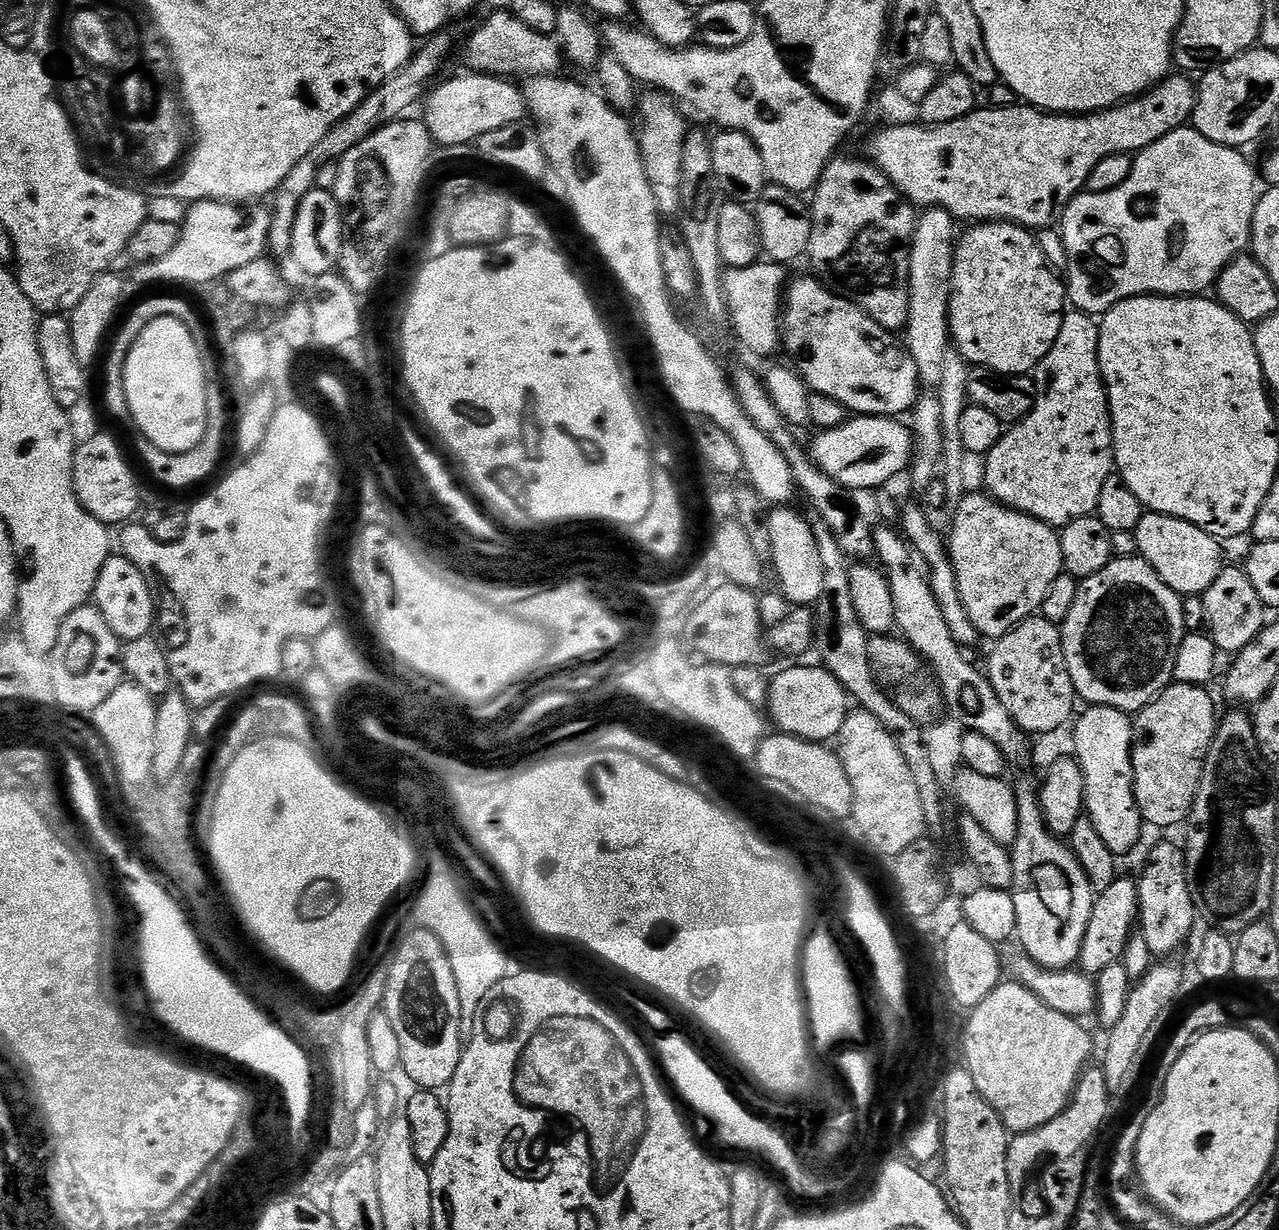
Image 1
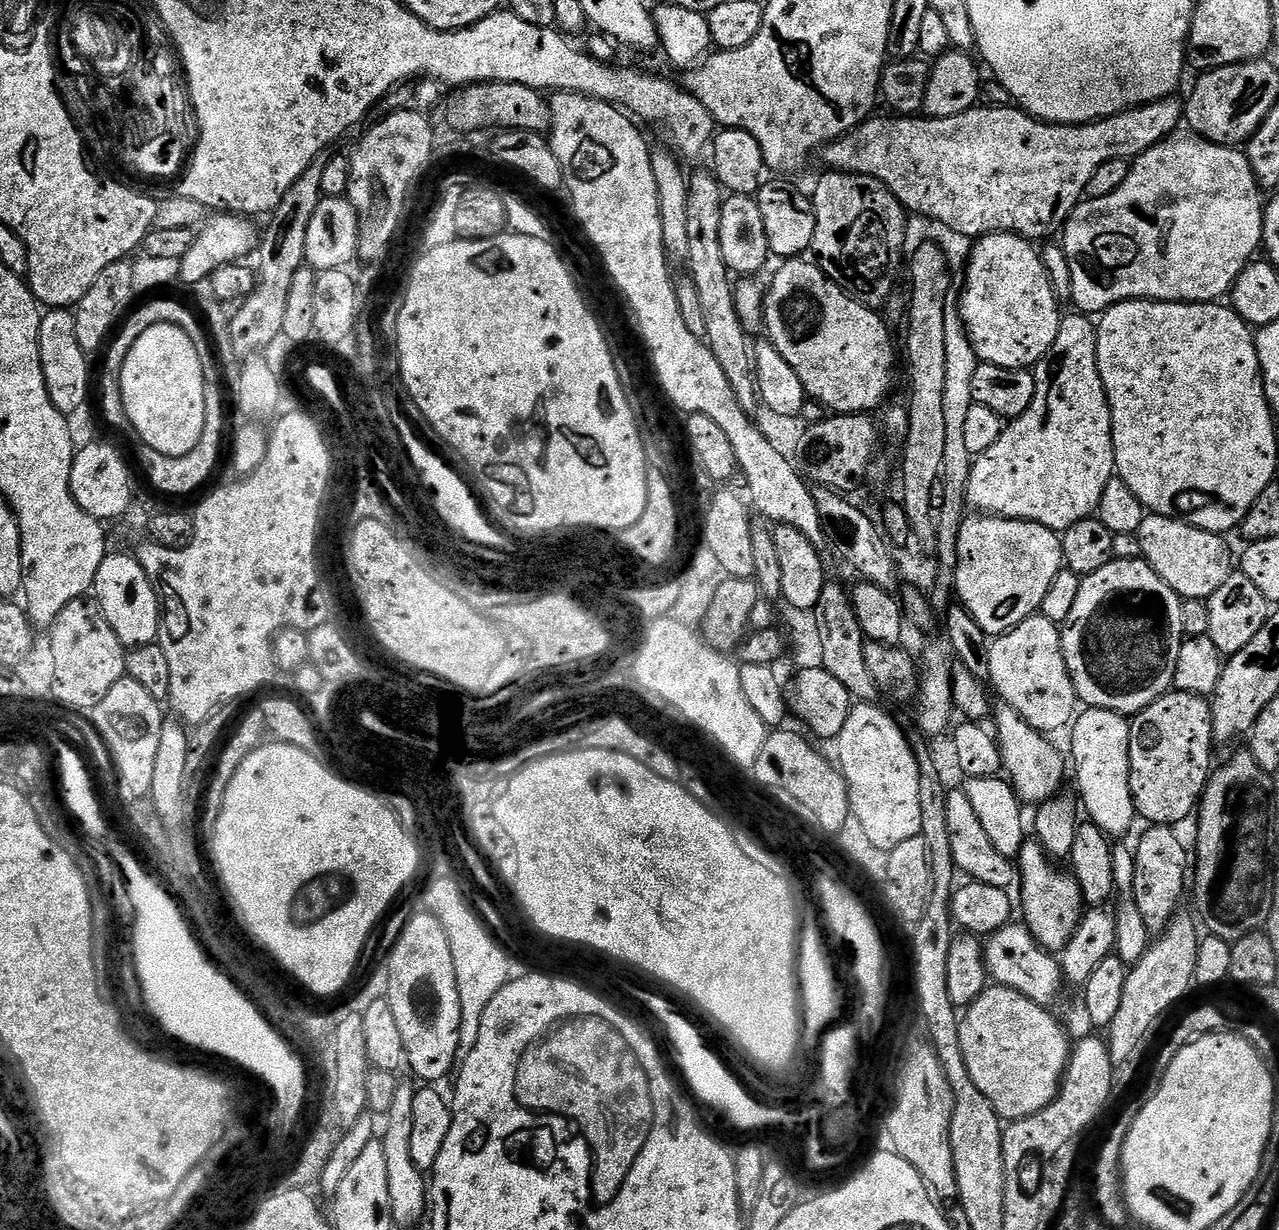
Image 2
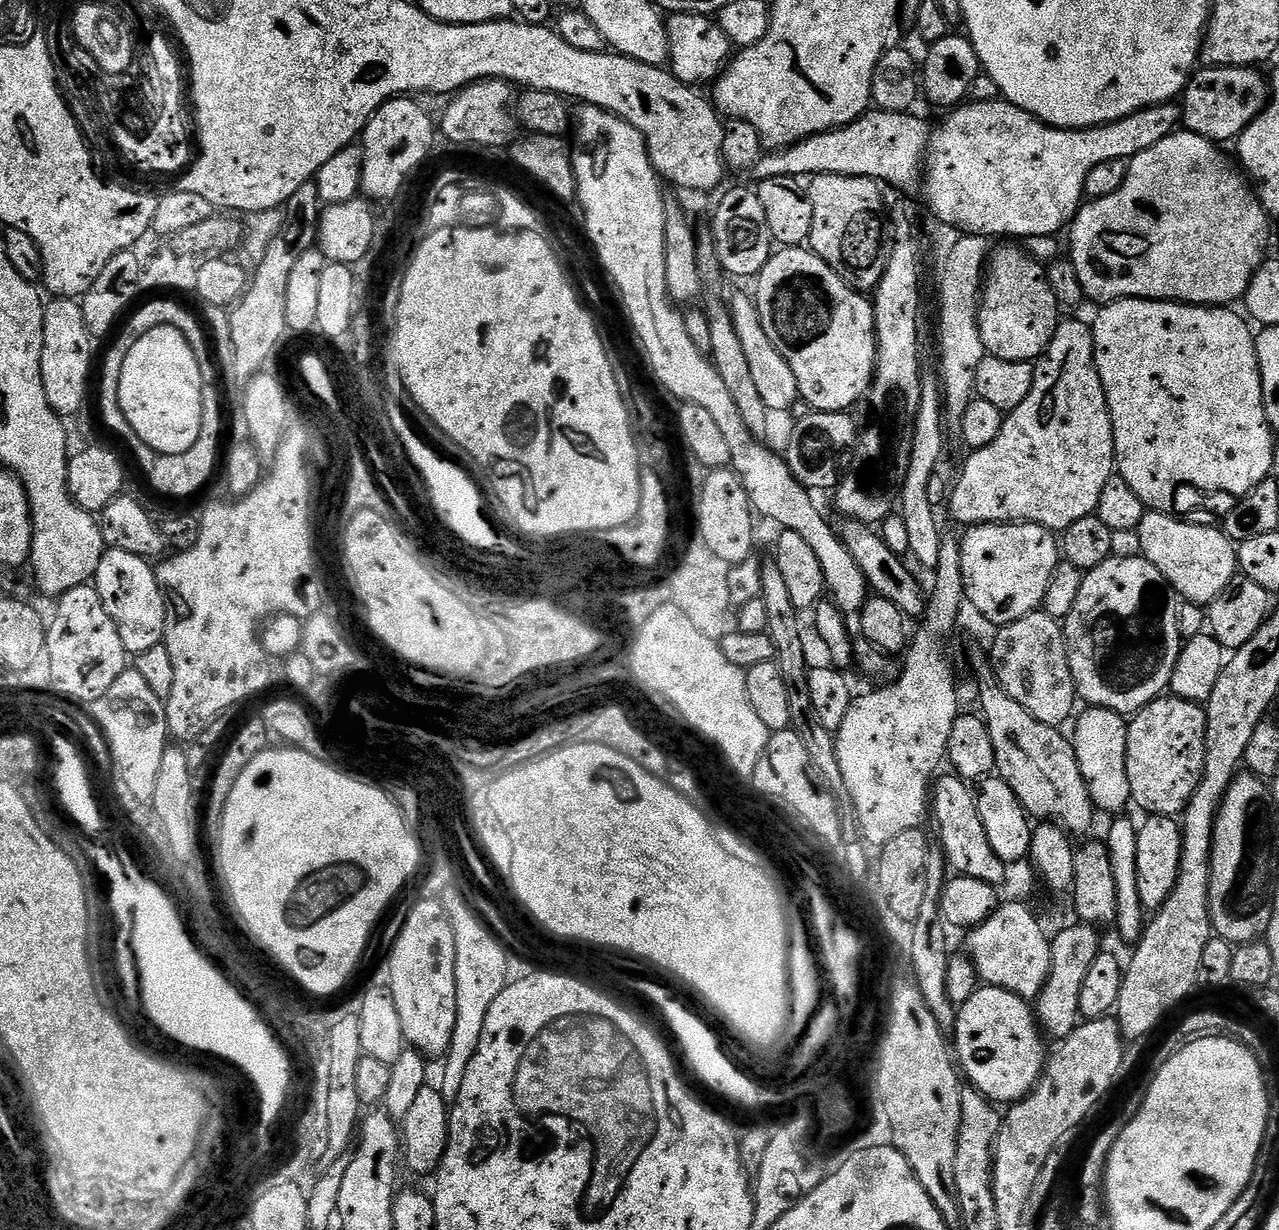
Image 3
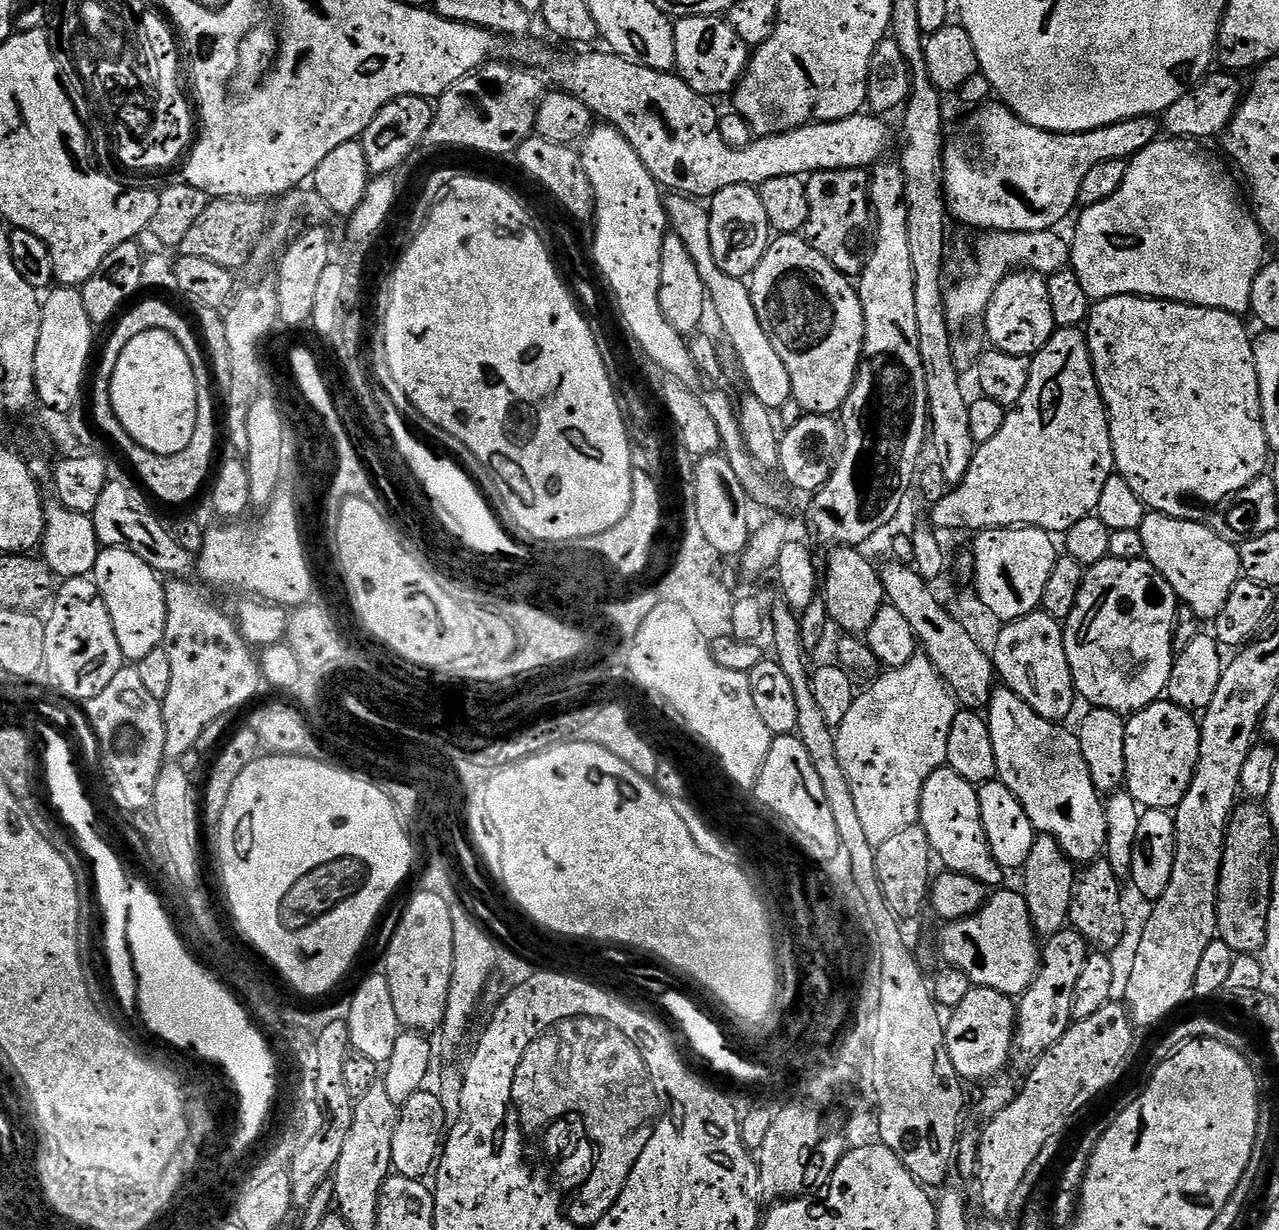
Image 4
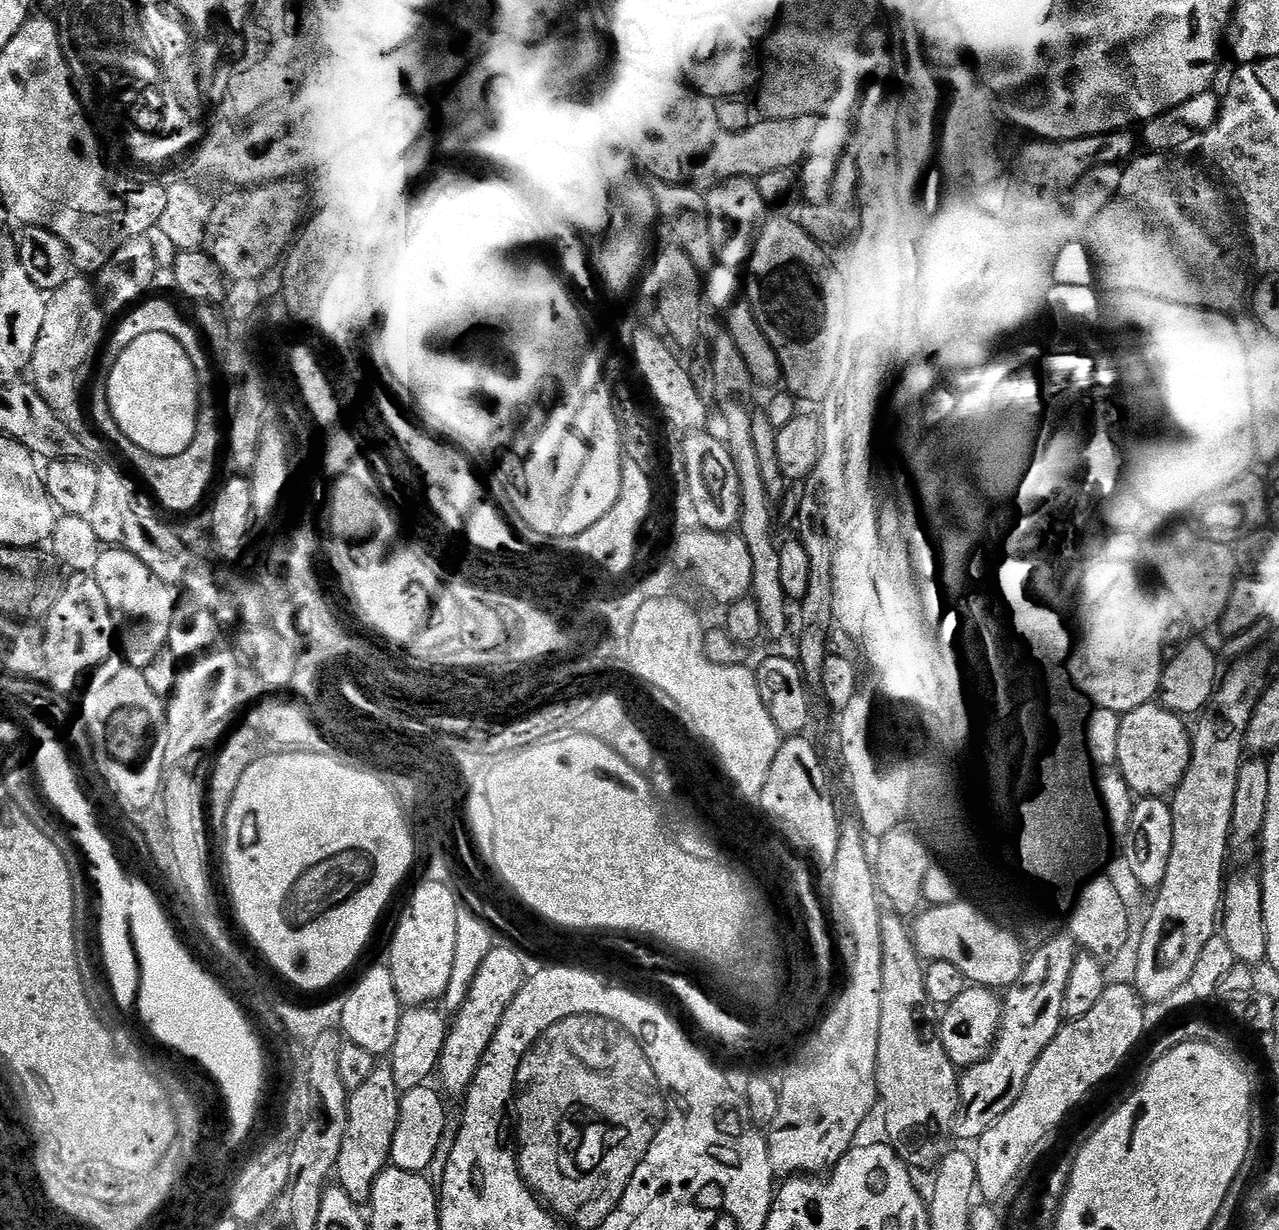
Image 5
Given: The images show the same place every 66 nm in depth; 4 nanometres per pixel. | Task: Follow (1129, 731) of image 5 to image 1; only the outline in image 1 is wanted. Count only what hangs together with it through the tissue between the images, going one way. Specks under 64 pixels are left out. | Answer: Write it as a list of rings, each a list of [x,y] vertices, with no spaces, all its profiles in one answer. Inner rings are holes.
[[[1198,684],[1168,685],[1156,699],[1135,713],[1132,725],[1134,794],[1145,825],[1176,828],[1187,821],[1204,773],[1204,760],[1212,745],[1218,711],[1207,687]]]

